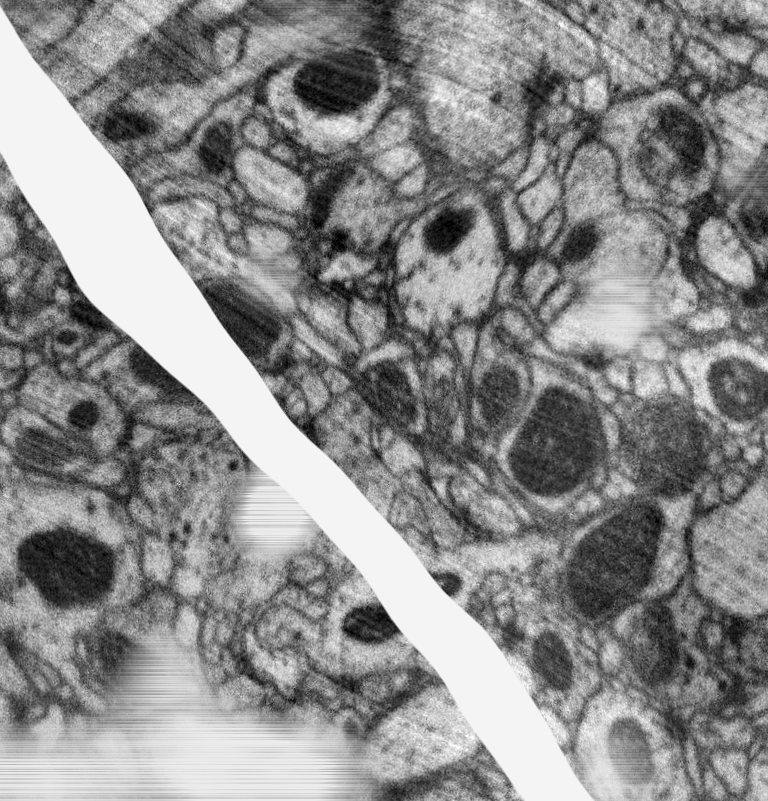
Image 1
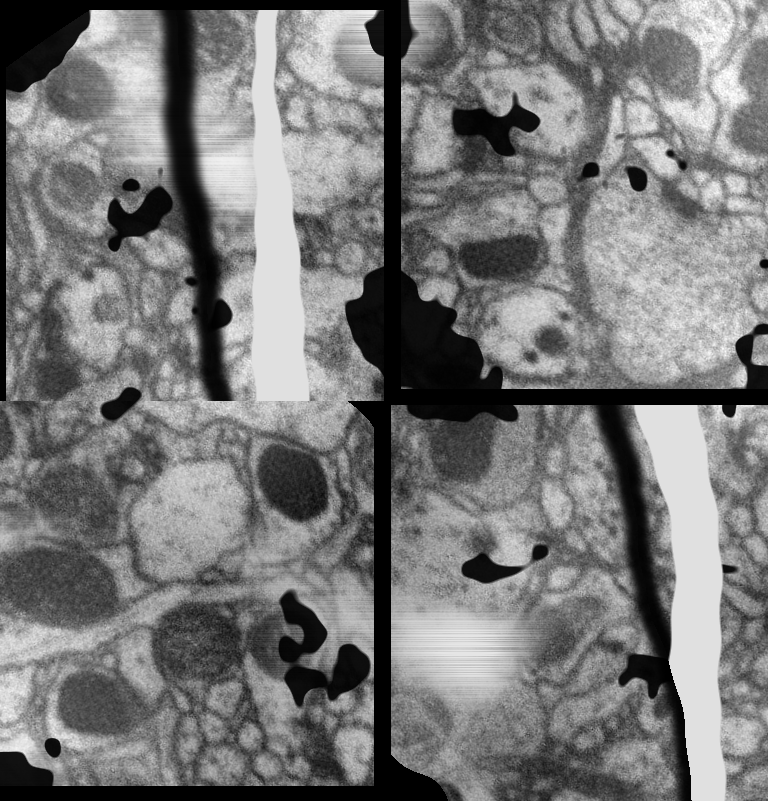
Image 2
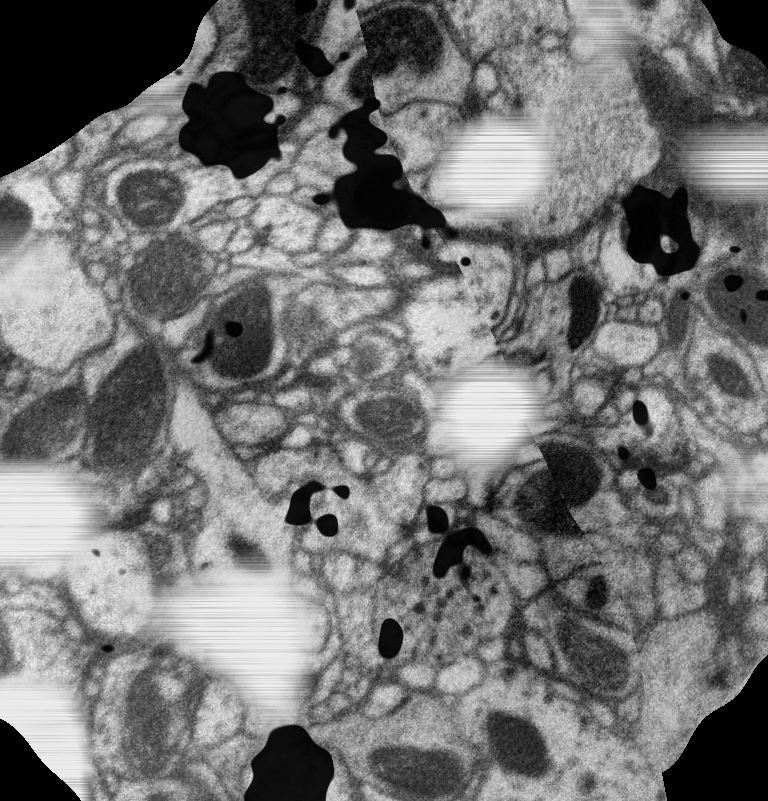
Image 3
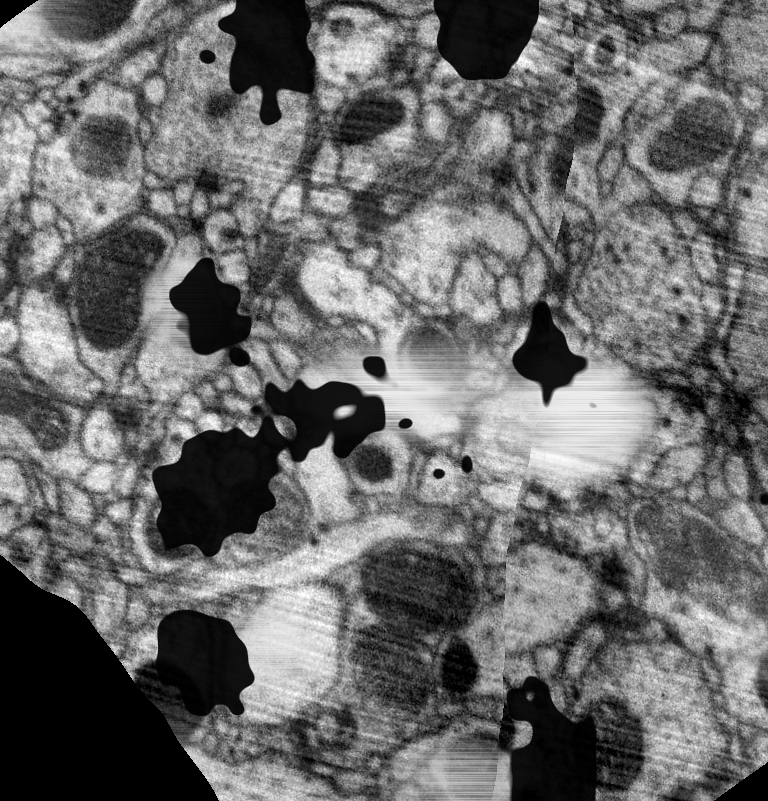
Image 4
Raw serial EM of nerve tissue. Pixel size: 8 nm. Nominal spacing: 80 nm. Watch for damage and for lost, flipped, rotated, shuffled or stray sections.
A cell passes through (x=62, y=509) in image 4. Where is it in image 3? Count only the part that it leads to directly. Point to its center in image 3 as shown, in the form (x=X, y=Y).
(x=148, y=125)

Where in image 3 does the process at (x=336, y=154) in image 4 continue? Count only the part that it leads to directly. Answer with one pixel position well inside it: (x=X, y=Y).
(x=557, y=262)

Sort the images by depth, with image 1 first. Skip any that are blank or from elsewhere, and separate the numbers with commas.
1, 3, 2, 4

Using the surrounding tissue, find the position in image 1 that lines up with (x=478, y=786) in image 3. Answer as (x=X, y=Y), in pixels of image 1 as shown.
(x=72, y=630)

